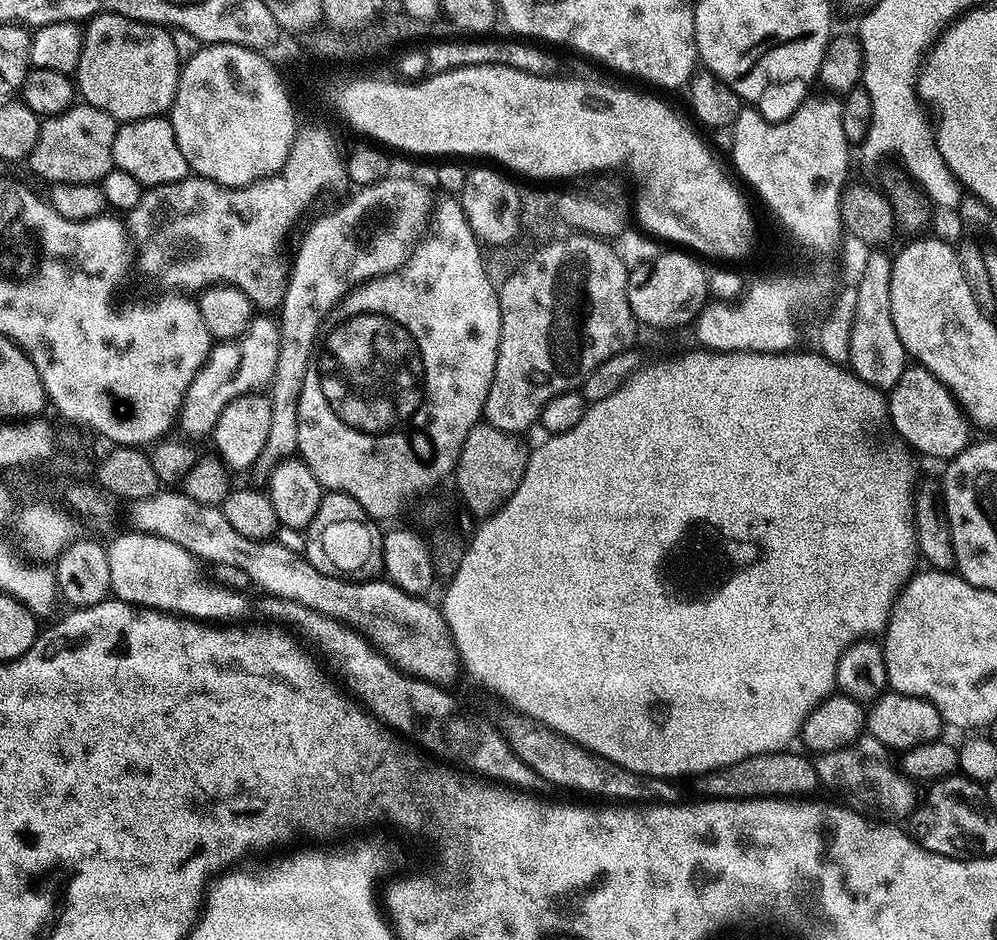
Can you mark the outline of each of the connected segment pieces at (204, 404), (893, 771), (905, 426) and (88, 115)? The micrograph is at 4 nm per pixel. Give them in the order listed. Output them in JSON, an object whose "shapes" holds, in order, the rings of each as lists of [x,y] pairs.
{"shapes":[[[[253,315],[250,326],[241,336],[213,343],[211,354],[198,374],[194,374],[194,382],[190,382],[190,390],[186,390],[186,398],[180,407],[178,428],[185,432],[181,432],[185,437],[207,437],[218,422],[222,410],[226,410],[234,398],[259,393],[271,385],[278,366],[280,326],[273,317],[272,321],[268,316],[271,315]]],[[[864,734],[845,748],[819,753],[814,763],[821,785],[837,788],[855,811],[880,822],[907,821],[917,807],[918,792],[916,796],[913,781],[888,756],[891,756],[889,749],[878,738]]],[[[909,366],[902,378],[890,389],[886,400],[886,412],[896,426],[896,432],[912,448],[917,448],[924,456],[957,456],[968,447],[969,417],[952,391],[928,368]]],[[[83,102],[67,108],[61,116],[49,116],[40,125],[38,142],[34,146],[31,156],[27,157],[26,164],[32,167],[32,172],[52,184],[62,182],[78,182],[79,184],[95,184],[113,168],[112,151],[118,121],[102,110],[90,107]]]]}

